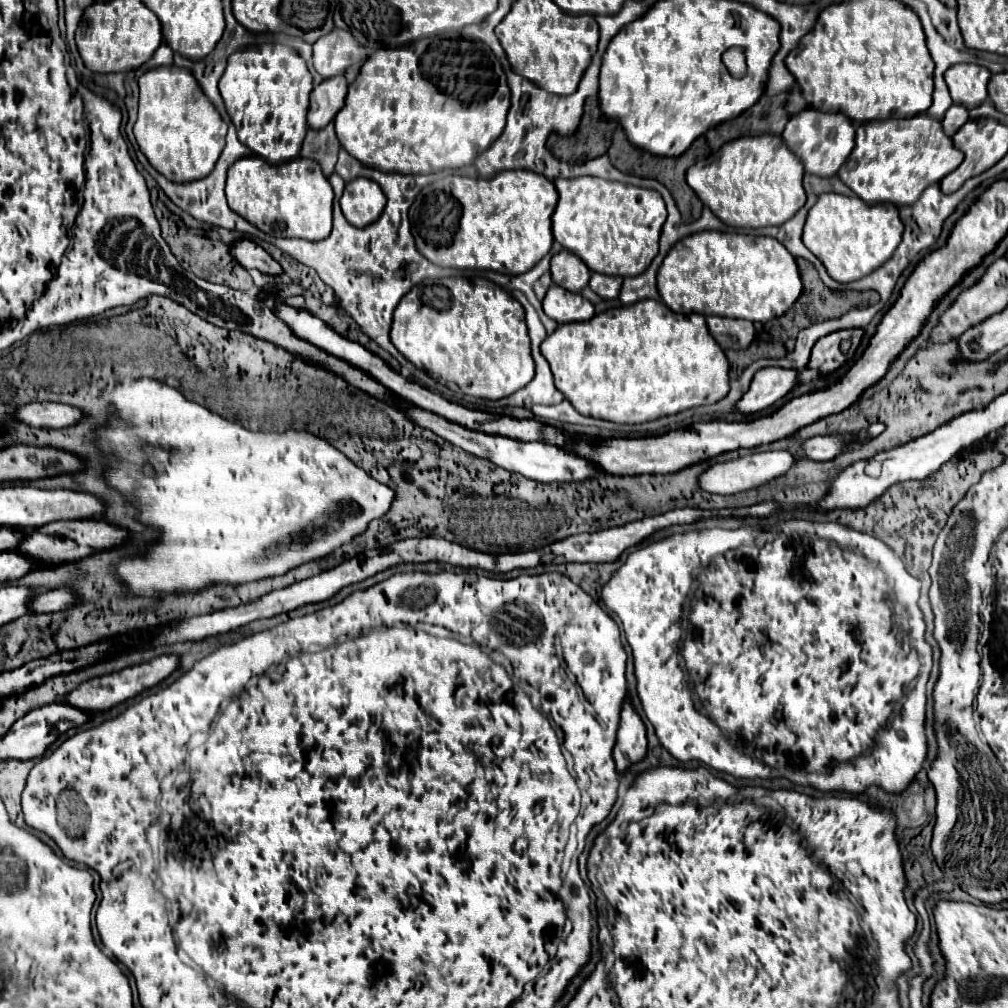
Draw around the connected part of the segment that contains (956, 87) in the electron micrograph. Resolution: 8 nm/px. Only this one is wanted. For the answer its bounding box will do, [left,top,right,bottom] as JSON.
[945,63,991,109]

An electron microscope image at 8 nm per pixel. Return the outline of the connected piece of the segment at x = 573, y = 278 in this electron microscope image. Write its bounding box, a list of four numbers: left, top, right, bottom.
[551,249,591,293]

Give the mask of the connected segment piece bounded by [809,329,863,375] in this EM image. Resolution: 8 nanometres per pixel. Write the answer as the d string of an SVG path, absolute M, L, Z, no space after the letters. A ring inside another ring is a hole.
M841 329L841 331L827 335L827 337L821 337L813 347L809 367L815 367L821 375L837 371L847 361L847 357L853 355L857 345L861 343L861 337L863 337L863 329ZM843 339L851 339L851 343L853 343L849 353L845 353L845 355L839 349Z

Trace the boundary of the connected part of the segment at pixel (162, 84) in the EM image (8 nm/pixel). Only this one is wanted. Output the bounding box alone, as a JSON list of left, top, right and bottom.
[133,65,227,183]

